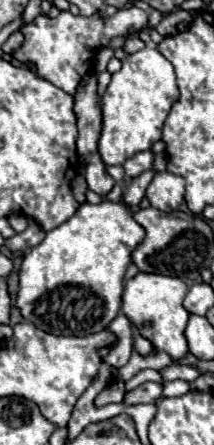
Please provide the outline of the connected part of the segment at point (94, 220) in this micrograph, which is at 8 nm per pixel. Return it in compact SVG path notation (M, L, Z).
M104 199L98 205L84 203L74 217L60 227L46 233L44 241L32 247L22 261L18 273L16 307L20 315L34 327L52 335L76 335L86 337L106 329L106 325L118 315L124 291L124 273L130 265L130 251L144 239L144 229L132 219L124 203L112 203Z

